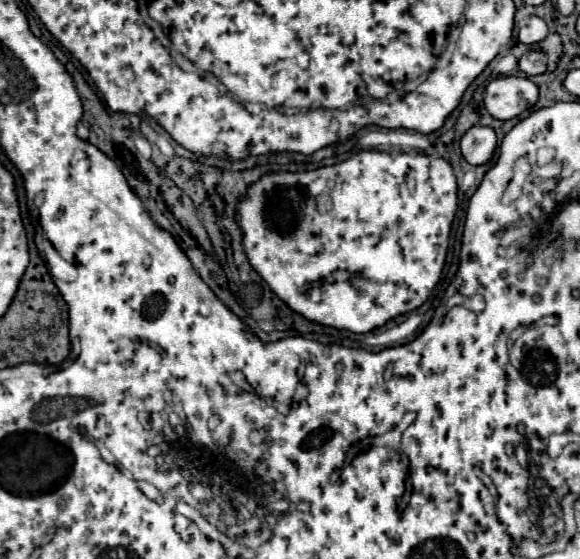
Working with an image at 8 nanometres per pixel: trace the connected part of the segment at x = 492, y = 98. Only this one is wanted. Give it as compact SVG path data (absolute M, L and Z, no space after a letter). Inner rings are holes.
M502 75L484 89L486 111L496 119L512 119L532 109L538 101L538 87L528 77Z

